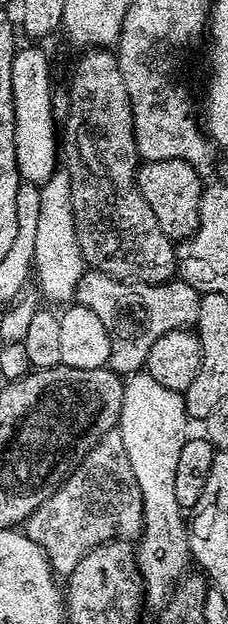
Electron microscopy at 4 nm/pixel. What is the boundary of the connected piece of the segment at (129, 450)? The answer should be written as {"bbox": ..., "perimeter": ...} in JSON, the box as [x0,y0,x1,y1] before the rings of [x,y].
{"bbox":[117,372,193,608],"perimeter":[[[146,372],[130,375],[124,381],[117,429],[125,444],[125,456],[129,456],[129,468],[137,476],[137,488],[141,488],[143,532],[137,539],[139,577],[143,580],[146,601],[155,608],[162,607],[193,562],[187,543],[185,512],[177,504],[173,485],[177,460],[189,437],[187,425],[189,419],[182,394],[157,384]]]}

